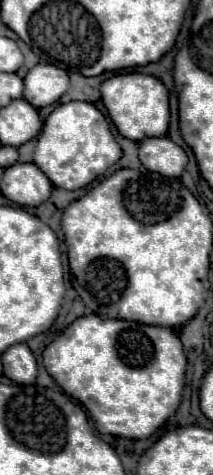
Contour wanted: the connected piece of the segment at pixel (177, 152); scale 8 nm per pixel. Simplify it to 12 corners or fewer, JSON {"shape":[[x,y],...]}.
{"shape":[[168,136],[140,142],[150,172],[178,178],[188,156]]}

